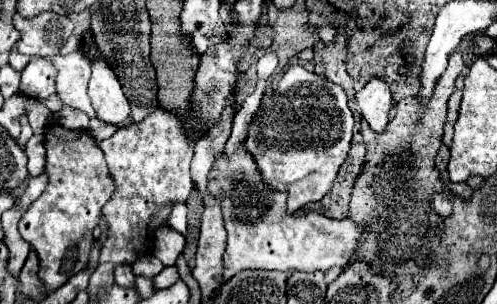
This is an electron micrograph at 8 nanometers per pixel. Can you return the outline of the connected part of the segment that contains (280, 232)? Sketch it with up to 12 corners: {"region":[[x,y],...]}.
{"region":[[243,146],[209,174],[223,196],[225,282],[243,270],[327,272],[361,232],[285,214]]}

